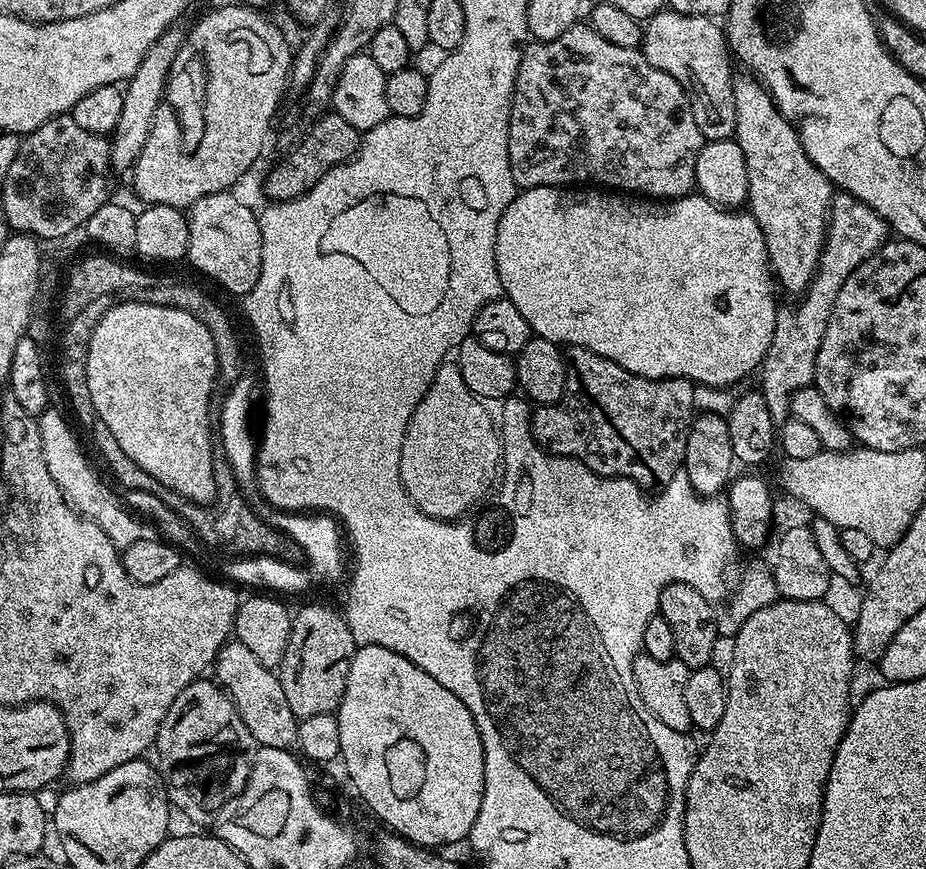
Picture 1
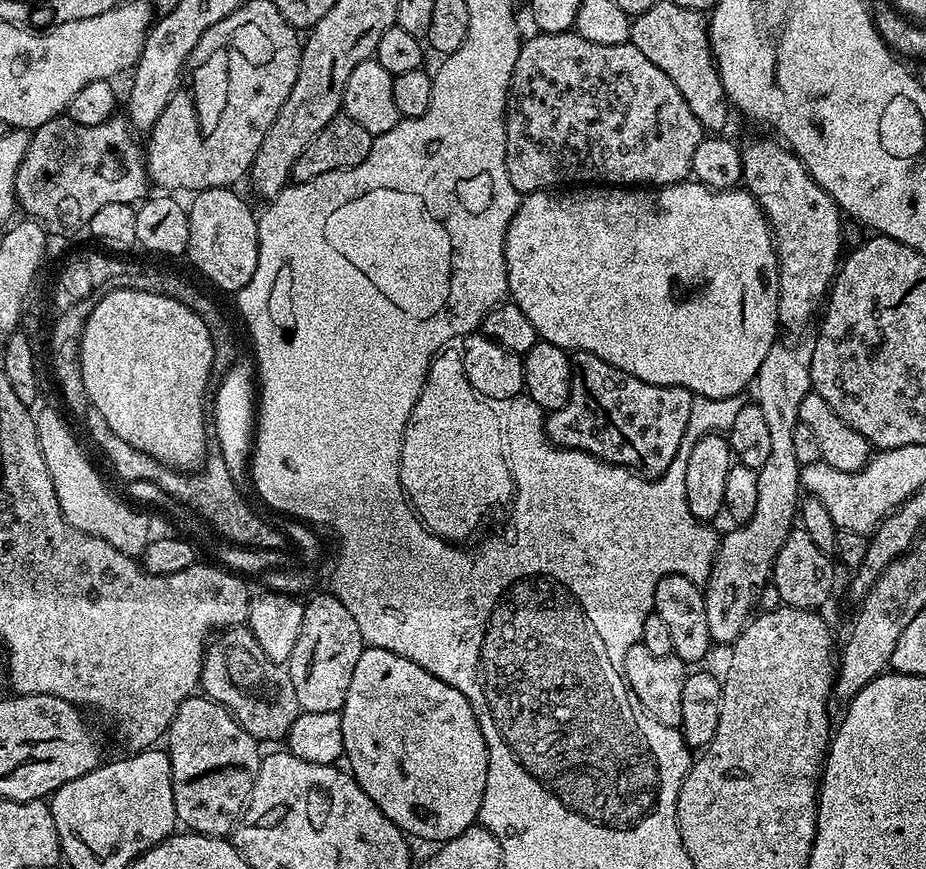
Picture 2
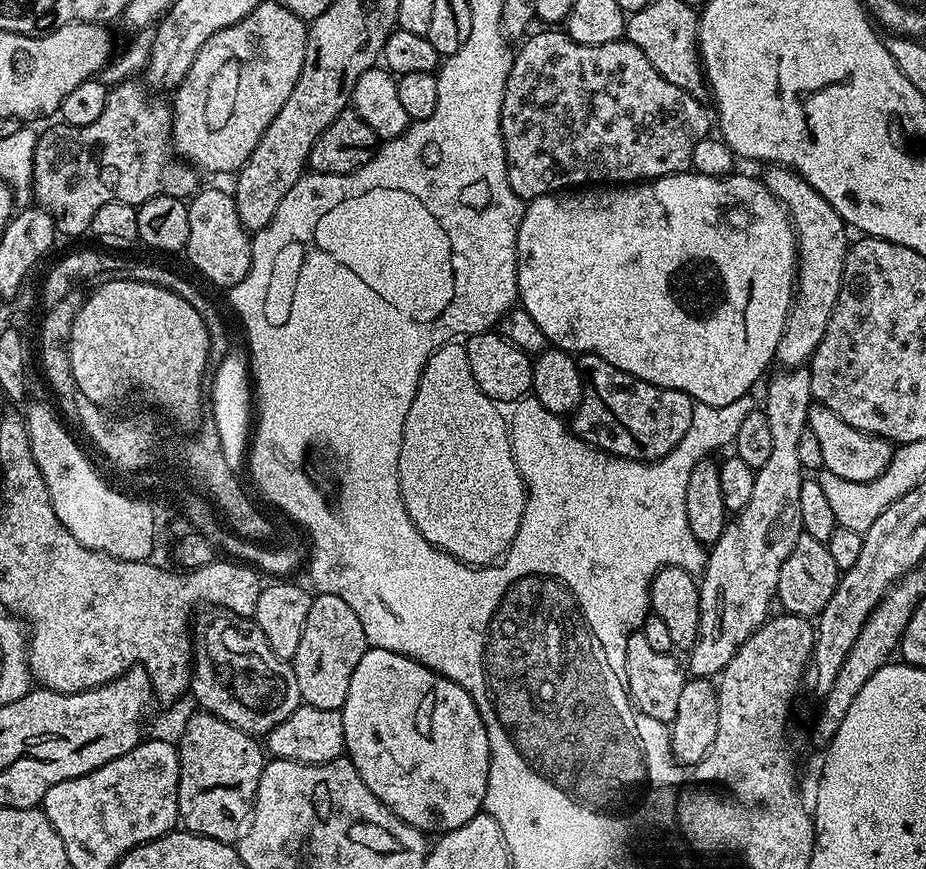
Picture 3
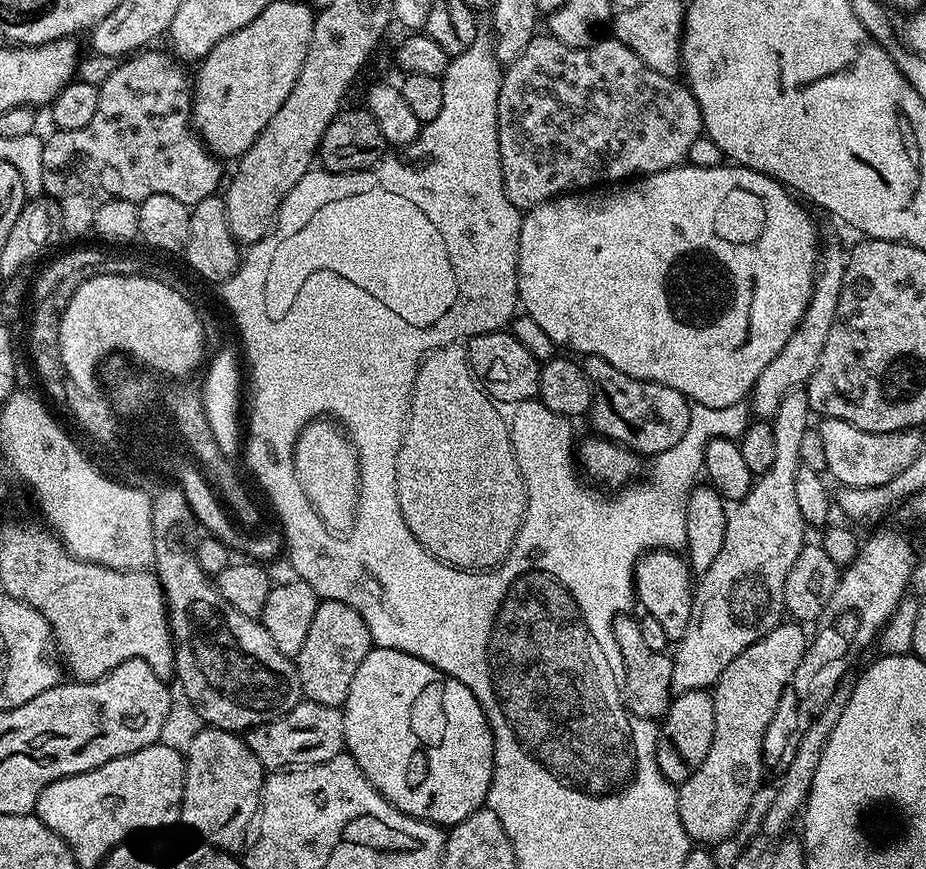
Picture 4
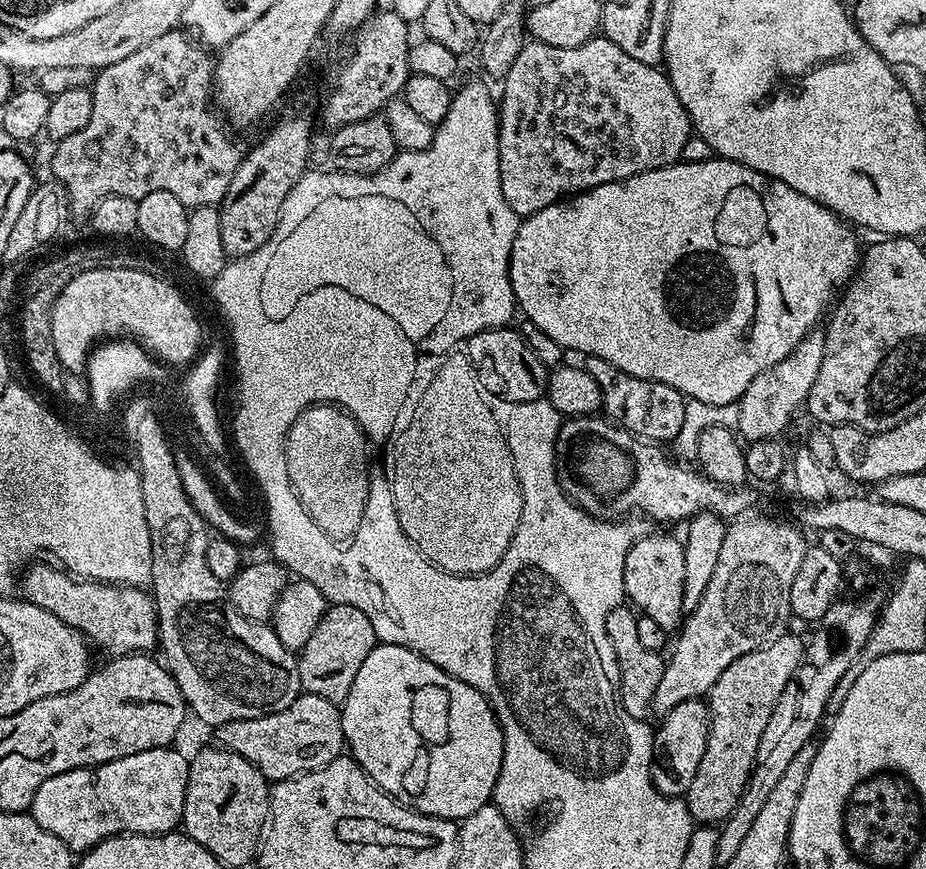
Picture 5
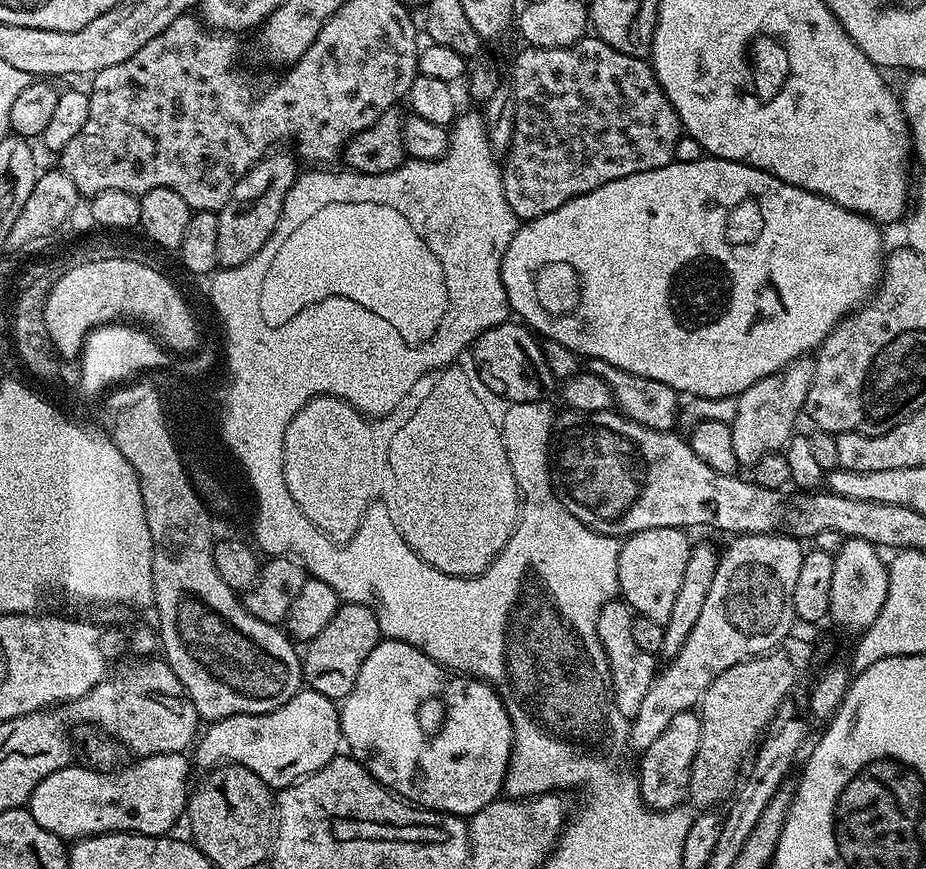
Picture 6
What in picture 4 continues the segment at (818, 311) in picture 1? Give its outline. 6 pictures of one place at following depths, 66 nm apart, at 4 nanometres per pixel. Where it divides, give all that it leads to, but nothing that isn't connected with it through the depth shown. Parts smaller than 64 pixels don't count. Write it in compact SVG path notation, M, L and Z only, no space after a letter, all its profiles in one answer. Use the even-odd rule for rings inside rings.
M793 390L782 398L778 410L770 417L774 430L774 442L778 445L774 463L766 474L755 477L751 490L744 500L739 501L729 511L726 522L726 538L722 538L722 551L718 558L695 581L692 597L692 613L690 626L686 626L686 634L675 645L671 653L672 669L670 682L673 693L689 692L690 690L711 689L718 682L722 670L746 650L746 646L754 646L758 638L770 634L785 619L784 595L786 594L786 574L790 574L790 566L794 566L794 558L804 548L806 543L806 525L802 518L802 510L798 510L794 478L802 467L798 450L803 436L810 426L808 419L813 419L814 413L808 405L808 394L804 390Z

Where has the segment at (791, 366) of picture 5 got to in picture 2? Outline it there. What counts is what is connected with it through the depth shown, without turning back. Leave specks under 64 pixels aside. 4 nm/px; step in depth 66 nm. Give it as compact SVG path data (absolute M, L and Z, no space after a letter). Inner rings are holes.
M779 139L772 140L756 140L747 149L743 149L744 158L744 174L742 177L743 187L758 202L758 206L764 211L764 217L768 219L768 223L772 226L772 235L776 245L776 257L780 263L780 285L778 286L778 318L780 319L780 328L788 332L804 332L817 319L818 313L821 311L822 305L825 303L826 297L832 287L832 281L836 279L836 273L842 263L842 251L840 247L844 244L844 228L840 225L842 221L842 213L840 207L830 198L830 194L826 194L826 190L822 190L822 186L818 186L818 182L814 182L814 178L806 170L806 166L797 156L792 153Z

